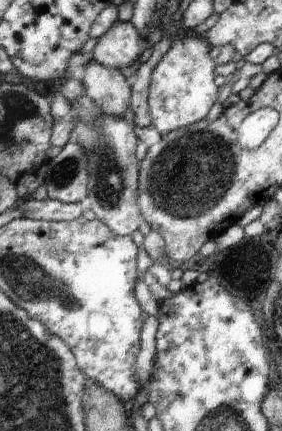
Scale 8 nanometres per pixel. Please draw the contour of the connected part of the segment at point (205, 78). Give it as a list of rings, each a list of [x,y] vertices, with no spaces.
[[[184,30],[174,38],[172,48],[153,72],[150,91],[150,112],[153,126],[161,133],[183,129],[207,119],[209,109],[217,101],[219,87],[215,85],[213,61],[204,34]]]

